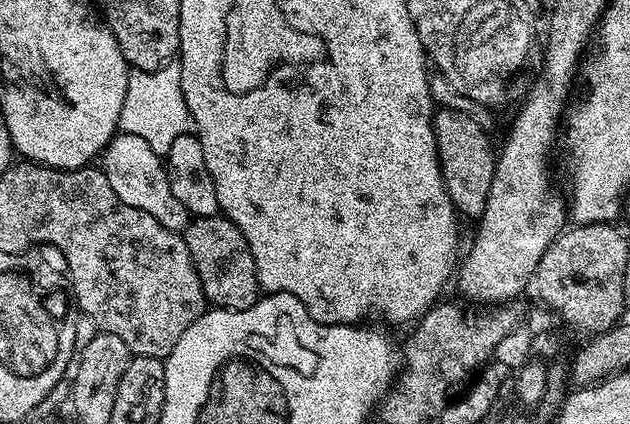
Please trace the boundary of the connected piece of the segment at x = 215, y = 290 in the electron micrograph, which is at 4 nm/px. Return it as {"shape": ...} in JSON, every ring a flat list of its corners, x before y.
{"shape":[[221,214,191,219,184,229,184,239,188,246,188,254,196,266,200,286,213,307,227,308,230,312,248,310,248,306,260,299,252,250,248,250,244,234,240,234,240,230,231,220,227,220]]}

